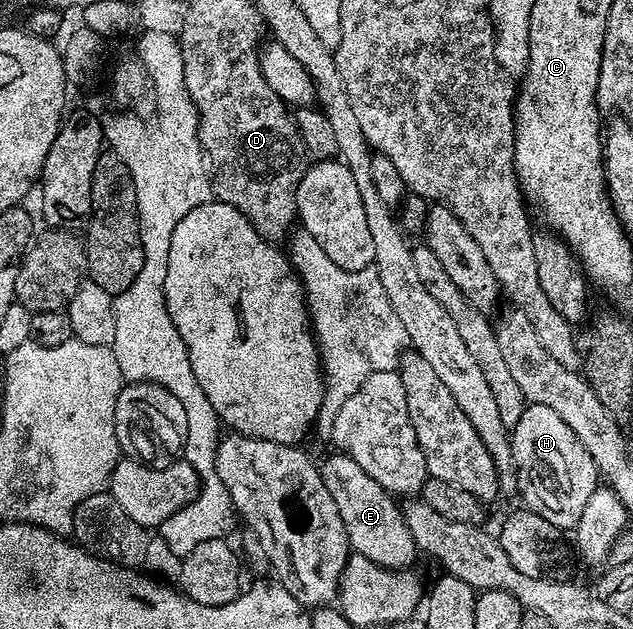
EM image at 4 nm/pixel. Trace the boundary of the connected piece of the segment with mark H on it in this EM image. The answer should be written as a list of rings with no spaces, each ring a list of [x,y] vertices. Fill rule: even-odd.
[[[531,403],[525,404],[522,419],[510,430],[512,439],[512,463],[516,467],[516,489],[524,496],[523,504],[527,508],[563,531],[575,530],[576,524],[582,519],[582,511],[590,500],[590,495],[598,487],[598,474],[594,459],[590,459],[590,451],[578,443],[578,435],[566,427],[565,421],[550,407],[542,407]]]

